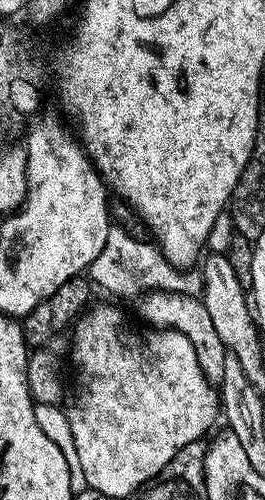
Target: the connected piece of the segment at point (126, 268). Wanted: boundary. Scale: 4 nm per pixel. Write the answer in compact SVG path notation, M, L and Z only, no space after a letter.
M117 226L108 230L108 242L104 242L104 250L100 250L100 254L96 254L96 258L90 263L88 276L97 287L99 284L106 292L115 292L118 296L134 296L133 298L141 297L147 292L198 296L202 290L201 275L172 266L172 262L164 258L161 248L151 242L136 242Z

